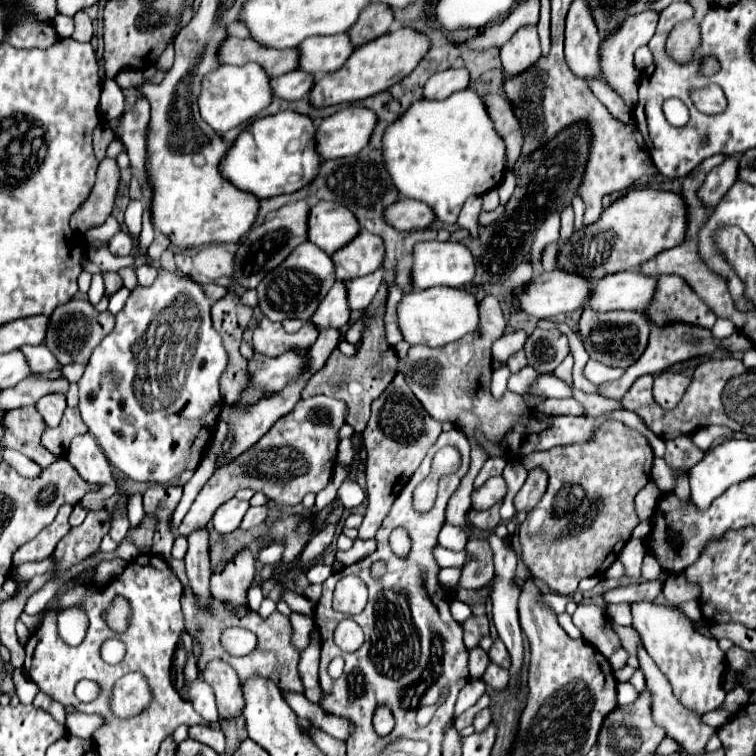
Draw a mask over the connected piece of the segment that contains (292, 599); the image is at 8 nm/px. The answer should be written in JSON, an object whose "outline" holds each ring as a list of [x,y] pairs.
{"outline":[[[284,589],[282,595],[280,595],[280,601],[286,601],[294,613],[304,613],[308,617],[314,617],[314,607],[316,605],[312,601],[308,601],[306,597],[302,597],[300,593],[292,591],[292,589]]]}

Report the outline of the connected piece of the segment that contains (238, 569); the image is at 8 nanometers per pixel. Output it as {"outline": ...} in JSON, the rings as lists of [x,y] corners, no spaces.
{"outline":[[[246,549],[226,565],[222,573],[212,573],[210,593],[228,605],[246,605],[246,589],[256,577],[256,559]]]}

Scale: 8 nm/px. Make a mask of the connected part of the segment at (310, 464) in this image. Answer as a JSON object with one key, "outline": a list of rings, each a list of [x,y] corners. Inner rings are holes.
{"outline":[[[316,395],[306,401],[298,401],[292,413],[280,417],[276,425],[256,443],[252,449],[242,453],[236,461],[220,467],[212,479],[204,485],[200,495],[186,513],[180,533],[188,535],[198,527],[204,527],[212,513],[228,499],[236,495],[236,491],[250,487],[254,491],[262,491],[272,501],[280,505],[294,507],[298,505],[306,493],[320,493],[334,475],[336,453],[338,453],[338,429],[344,425],[346,405],[344,401]]]}

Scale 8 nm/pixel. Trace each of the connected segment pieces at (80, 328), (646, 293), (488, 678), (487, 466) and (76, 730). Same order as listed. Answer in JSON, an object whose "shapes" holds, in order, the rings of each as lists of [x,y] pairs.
{"shapes":[[[[72,299],[70,303],[64,303],[56,307],[56,311],[50,317],[50,329],[46,335],[44,345],[56,355],[56,359],[66,365],[66,363],[82,363],[86,365],[90,361],[90,355],[94,347],[112,331],[114,327],[114,315],[110,311],[96,311],[90,301],[82,299]]],[[[640,271],[604,275],[600,281],[596,281],[586,307],[592,307],[596,311],[646,311],[654,299],[656,283],[658,279],[648,277]]],[[[490,663],[482,679],[484,679],[484,683],[486,683],[492,691],[502,691],[502,689],[508,685],[508,671],[506,671],[506,669],[500,669],[500,667],[494,665],[494,663]]],[[[490,457],[490,459],[484,463],[484,467],[480,469],[480,473],[478,473],[476,481],[474,481],[474,487],[478,489],[478,487],[480,487],[480,485],[484,485],[490,477],[502,475],[504,467],[506,467],[506,461],[500,461],[500,457]]],[[[72,711],[66,715],[66,731],[76,737],[92,737],[104,725],[104,717],[98,713],[82,713]]]]}

